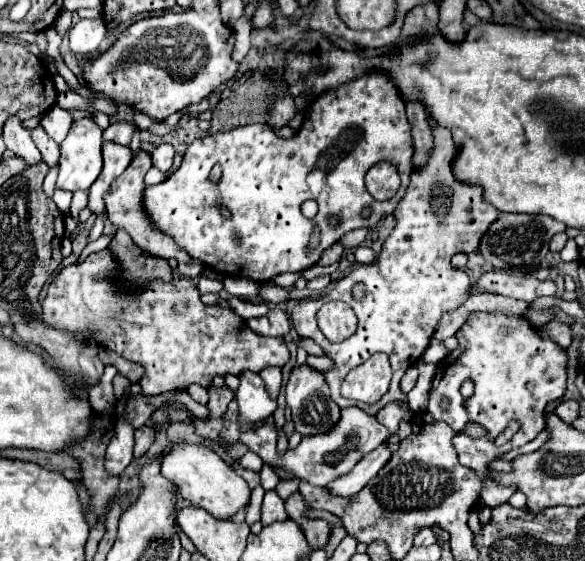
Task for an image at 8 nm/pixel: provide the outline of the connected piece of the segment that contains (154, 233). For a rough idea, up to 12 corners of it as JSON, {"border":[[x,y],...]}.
{"border":[[140,150],[104,194],[108,220],[148,254],[190,262],[144,214]]}

